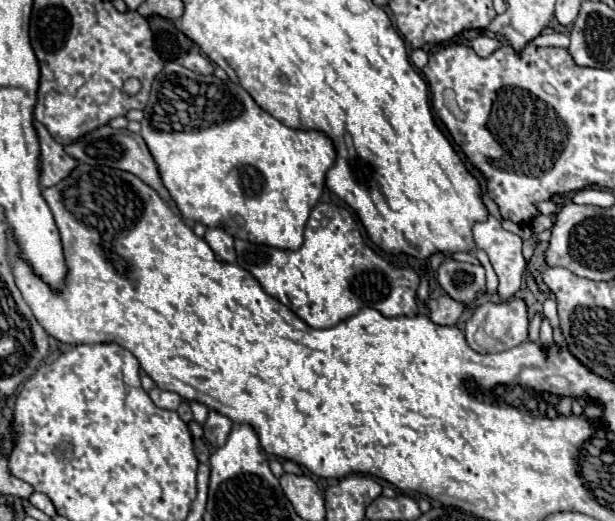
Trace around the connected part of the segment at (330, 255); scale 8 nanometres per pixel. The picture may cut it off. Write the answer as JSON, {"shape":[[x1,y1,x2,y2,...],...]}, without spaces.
{"shape":[[322,202,312,208,311,217,307,221,304,230,304,242,298,250,278,250,272,246,262,244,250,244,244,240,236,240,236,254,238,264,252,272,264,292,268,292,272,298,280,300,284,306,292,308,300,320,304,320,310,328,332,328,340,320,346,320,354,316,360,308,376,308,380,314,394,318,394,316,416,316,418,304,416,304,416,288,418,288,418,276,412,268,398,268,390,264,386,258,376,254,370,246,364,244,360,228,356,220,352,218,350,210,332,202]]}

